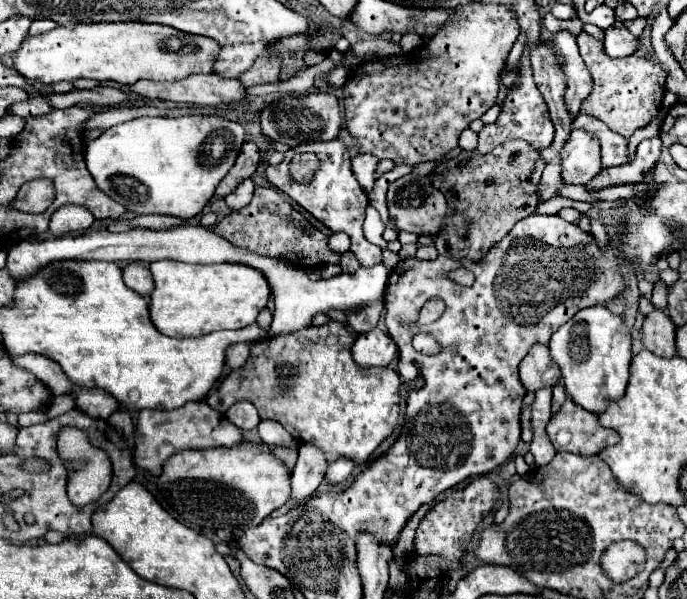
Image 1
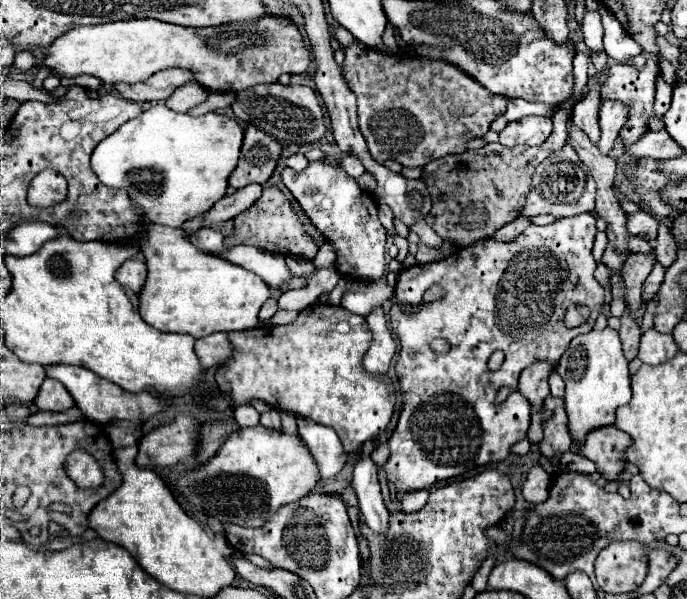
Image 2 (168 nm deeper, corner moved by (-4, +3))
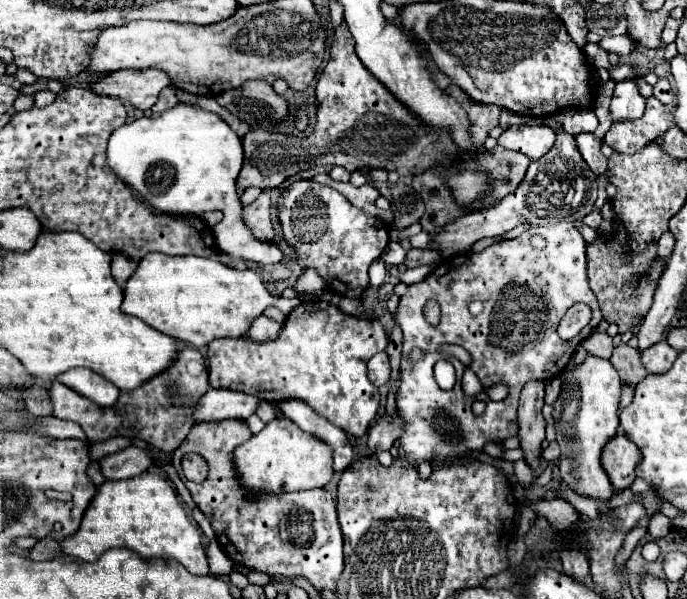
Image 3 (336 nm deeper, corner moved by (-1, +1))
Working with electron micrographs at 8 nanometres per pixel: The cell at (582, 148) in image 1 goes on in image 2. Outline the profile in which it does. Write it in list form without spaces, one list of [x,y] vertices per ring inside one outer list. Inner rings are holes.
[[[604,100],[600,106],[600,130],[602,138],[598,142],[598,150],[602,154],[608,154],[614,146],[614,140],[618,138],[620,128],[624,126],[624,120],[628,120],[628,106],[620,104],[618,100]]]

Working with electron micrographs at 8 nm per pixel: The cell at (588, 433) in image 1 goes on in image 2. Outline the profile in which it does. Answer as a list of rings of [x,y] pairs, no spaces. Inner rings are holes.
[[[606,426],[590,432],[584,446],[578,448],[578,454],[592,460],[608,482],[618,482],[622,470],[626,468],[624,448],[628,448],[628,444],[632,444],[628,434],[616,426]]]

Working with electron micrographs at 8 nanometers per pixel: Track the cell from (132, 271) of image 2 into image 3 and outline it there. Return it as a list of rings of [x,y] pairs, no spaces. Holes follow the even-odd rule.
[[[115,254],[113,256],[113,262],[111,262],[111,272],[113,272],[113,278],[119,286],[123,286],[131,276],[133,272],[137,270],[137,262],[133,258],[127,258],[123,254]]]

